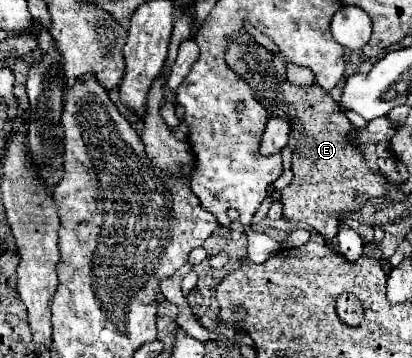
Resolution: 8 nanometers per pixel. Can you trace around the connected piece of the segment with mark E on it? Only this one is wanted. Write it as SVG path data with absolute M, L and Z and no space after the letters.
M246 30L236 32L230 40L230 46L226 48L226 54L224 54L226 66L230 66L232 72L238 72L252 86L254 98L268 110L270 118L284 118L290 122L288 148L292 150L294 180L292 180L290 188L280 190L280 202L284 206L282 218L290 224L308 222L310 228L314 228L318 234L322 234L326 238L326 242L330 242L338 234L338 220L346 212L358 212L366 204L366 200L370 200L370 198L388 196L390 182L380 172L372 172L366 166L364 156L362 156L362 148L354 140L354 126L342 114L342 110L338 110L338 102L334 102L332 96L322 86L312 84L312 86L304 88L304 86L296 86L288 80L280 82L272 70L272 54L264 46L256 44L254 38Z

